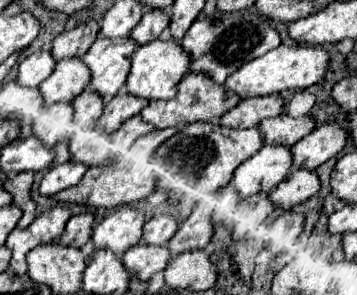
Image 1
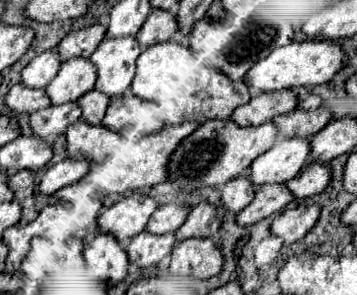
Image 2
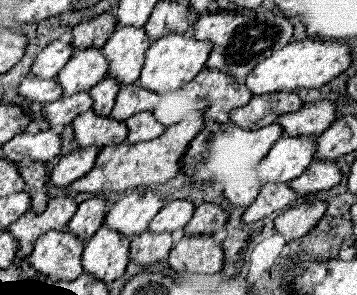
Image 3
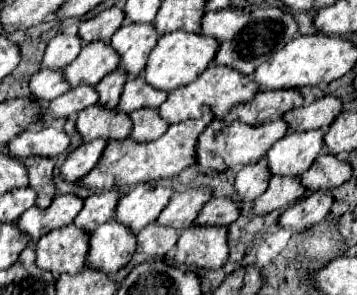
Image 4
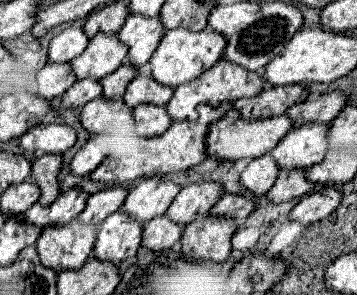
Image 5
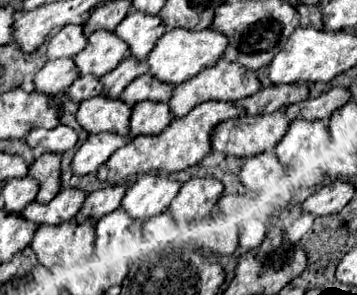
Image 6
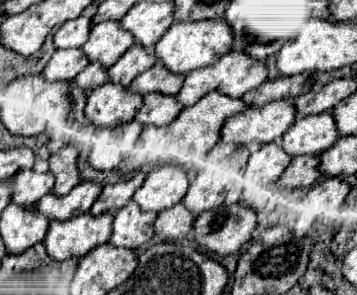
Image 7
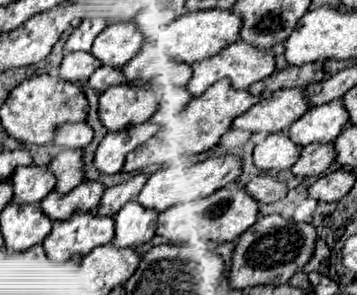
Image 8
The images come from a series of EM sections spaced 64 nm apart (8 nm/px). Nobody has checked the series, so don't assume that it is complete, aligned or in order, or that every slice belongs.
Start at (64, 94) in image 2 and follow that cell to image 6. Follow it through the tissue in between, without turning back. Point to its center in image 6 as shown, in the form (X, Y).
(104, 51)

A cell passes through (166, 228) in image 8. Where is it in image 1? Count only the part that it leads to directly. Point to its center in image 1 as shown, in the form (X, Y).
(142, 260)

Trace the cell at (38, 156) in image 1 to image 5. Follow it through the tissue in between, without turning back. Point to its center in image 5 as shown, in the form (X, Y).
(44, 139)

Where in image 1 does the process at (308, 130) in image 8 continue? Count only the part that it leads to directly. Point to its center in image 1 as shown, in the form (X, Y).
(268, 168)

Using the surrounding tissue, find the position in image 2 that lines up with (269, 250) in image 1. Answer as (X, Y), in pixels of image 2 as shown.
(267, 246)

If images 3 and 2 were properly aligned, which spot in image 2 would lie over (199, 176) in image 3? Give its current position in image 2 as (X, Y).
(202, 172)

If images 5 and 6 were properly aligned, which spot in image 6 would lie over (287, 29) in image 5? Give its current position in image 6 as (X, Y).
(281, 32)

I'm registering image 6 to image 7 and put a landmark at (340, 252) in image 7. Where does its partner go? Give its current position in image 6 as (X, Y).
(342, 248)

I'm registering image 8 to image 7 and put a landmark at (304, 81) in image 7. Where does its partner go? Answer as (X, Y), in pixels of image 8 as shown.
(307, 76)

